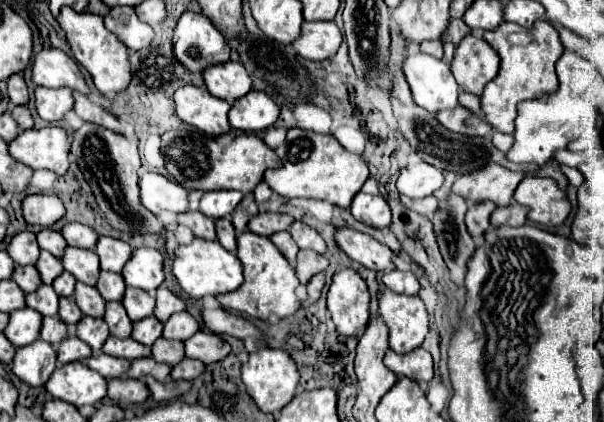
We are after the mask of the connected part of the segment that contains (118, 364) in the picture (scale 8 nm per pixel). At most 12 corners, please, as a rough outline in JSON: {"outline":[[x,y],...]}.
{"outline":[[93,354],[83,360],[103,378],[121,378],[129,360]]}

